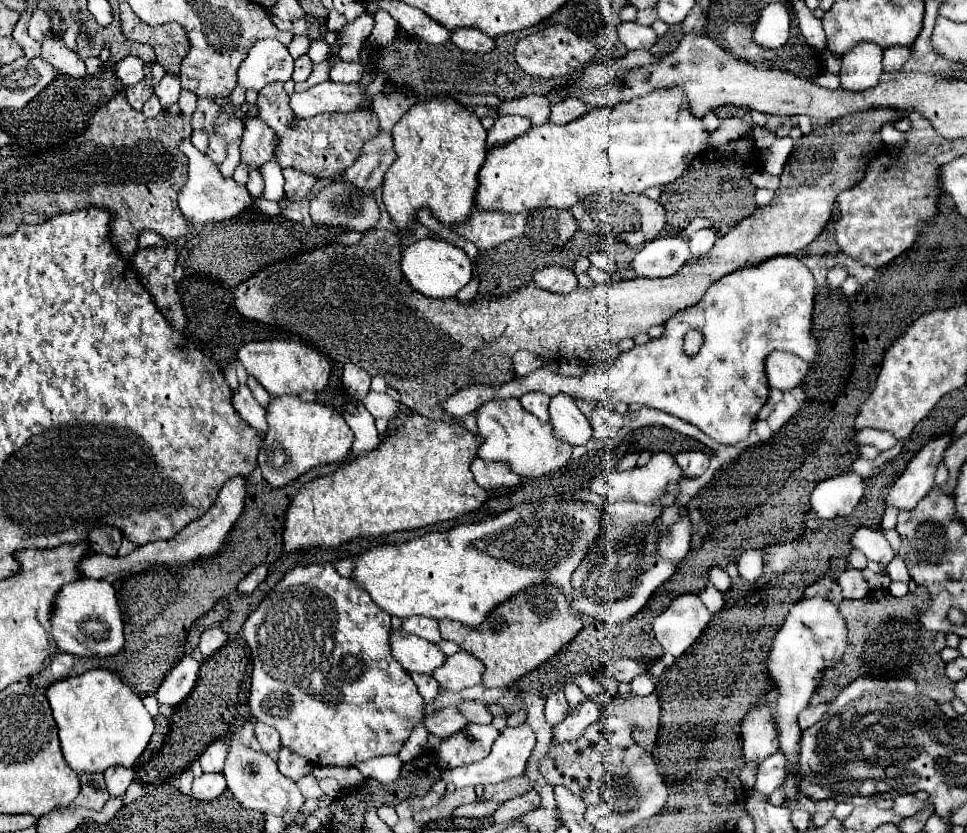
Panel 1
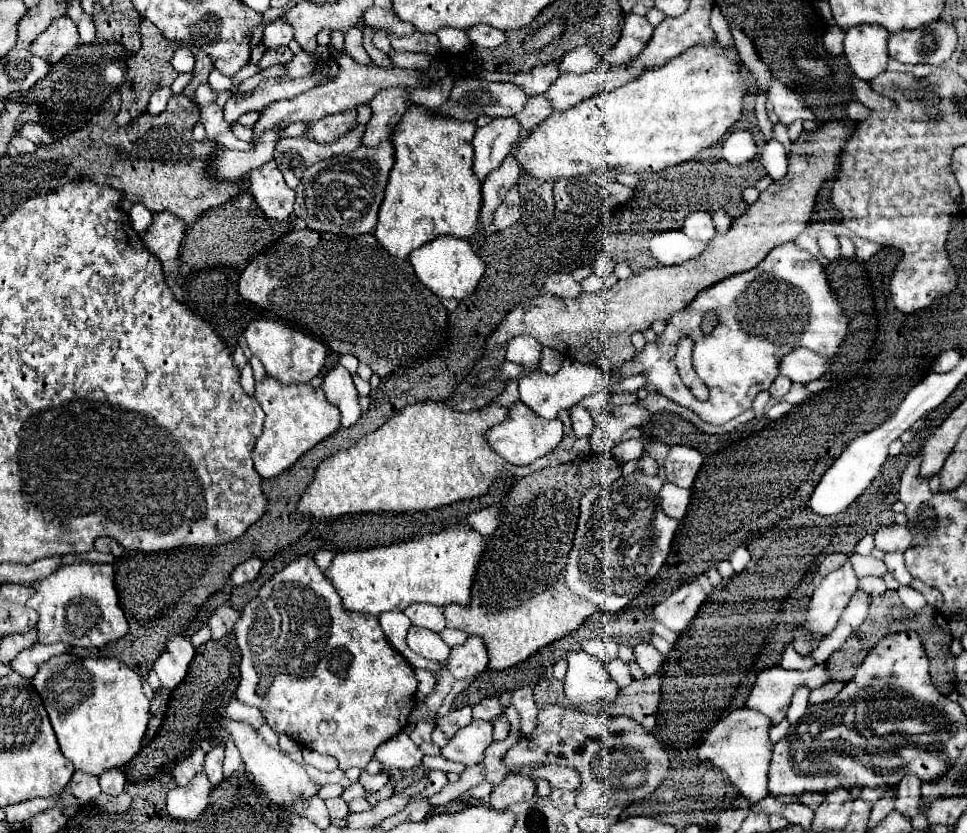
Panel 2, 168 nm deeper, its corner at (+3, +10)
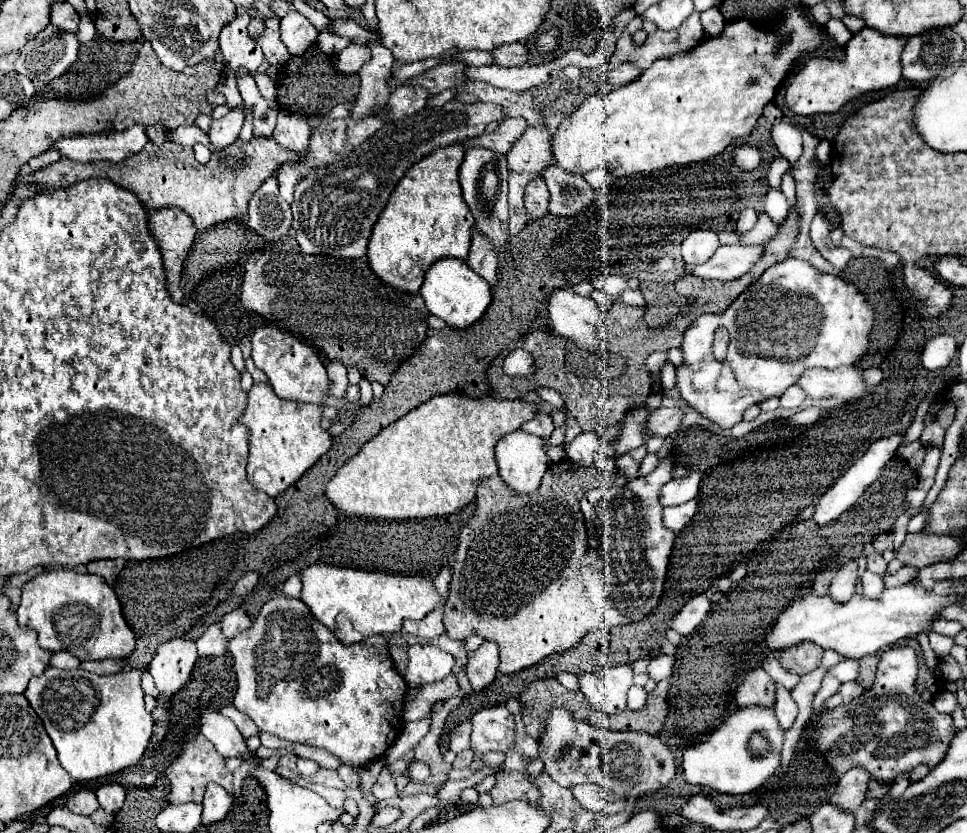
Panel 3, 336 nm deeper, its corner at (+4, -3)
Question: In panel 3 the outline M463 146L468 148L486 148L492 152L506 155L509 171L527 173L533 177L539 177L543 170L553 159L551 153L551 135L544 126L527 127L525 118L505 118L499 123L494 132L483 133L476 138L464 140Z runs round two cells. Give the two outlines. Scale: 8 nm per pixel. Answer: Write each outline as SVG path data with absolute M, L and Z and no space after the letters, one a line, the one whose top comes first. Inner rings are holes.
M505 118L502 123L499 123L494 132L489 134L483 133L476 138L464 140L463 146L468 148L486 148L492 152L499 152L499 154L507 154L510 147L527 129L525 118Z
M544 126L527 127L506 154L509 171L533 177L539 177L551 159L551 135Z

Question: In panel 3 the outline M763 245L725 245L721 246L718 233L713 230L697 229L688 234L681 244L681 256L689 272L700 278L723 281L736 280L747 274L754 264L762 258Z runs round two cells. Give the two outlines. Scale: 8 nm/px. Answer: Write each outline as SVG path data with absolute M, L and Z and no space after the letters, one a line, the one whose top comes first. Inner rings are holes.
M697 229L688 234L681 244L681 256L688 268L704 264L716 253L720 241L713 230Z
M720 245L711 260L689 268L689 272L705 279L736 280L753 268L764 251L763 245Z

